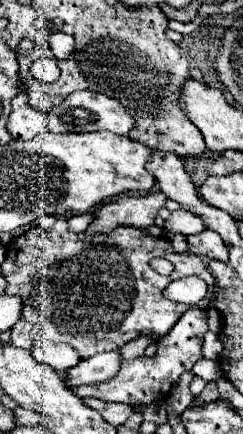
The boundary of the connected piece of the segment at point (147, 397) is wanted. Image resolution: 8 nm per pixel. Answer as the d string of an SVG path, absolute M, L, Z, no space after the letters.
M188 309L182 319L170 329L168 335L158 339L158 353L154 357L136 357L132 361L122 361L122 371L106 383L94 383L94 385L80 385L80 387L70 387L72 393L84 393L86 397L96 397L102 401L120 401L120 403L130 403L130 405L142 405L142 403L152 403L152 401L164 401L176 385L178 377L184 371L190 371L194 363L202 357L202 337L208 331L208 313L204 309Z

